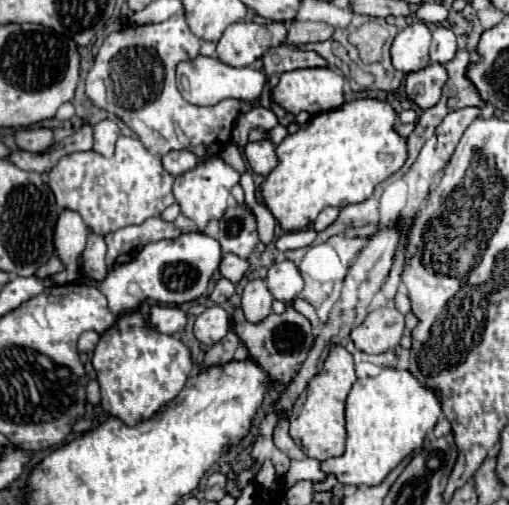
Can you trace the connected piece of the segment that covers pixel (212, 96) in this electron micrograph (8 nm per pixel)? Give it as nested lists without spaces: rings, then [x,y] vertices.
[[[197,55],[191,61],[181,61],[177,65],[177,85],[181,95],[195,105],[215,105],[223,99],[243,99],[243,101],[255,101],[261,97],[265,75],[253,67],[231,67],[223,63],[219,57],[205,57]]]

